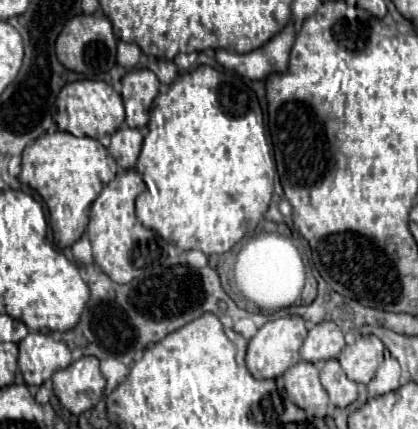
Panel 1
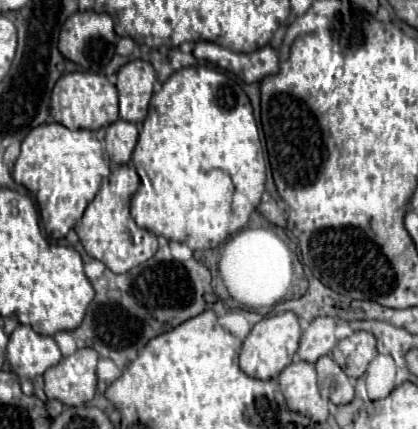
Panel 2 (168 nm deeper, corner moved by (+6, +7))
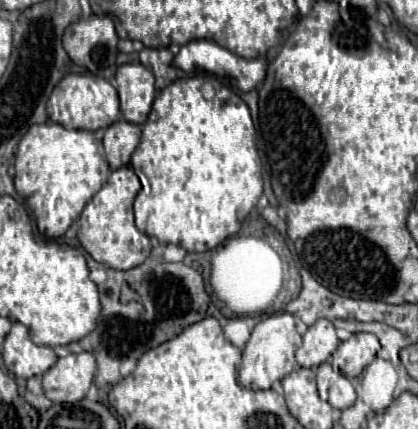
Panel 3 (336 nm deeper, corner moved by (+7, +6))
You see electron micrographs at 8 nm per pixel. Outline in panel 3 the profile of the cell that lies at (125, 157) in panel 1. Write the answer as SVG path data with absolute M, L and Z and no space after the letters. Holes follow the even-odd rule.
M117 121L105 131L103 145L111 169L129 165L131 153L139 145L139 139L141 139L141 127L129 121Z

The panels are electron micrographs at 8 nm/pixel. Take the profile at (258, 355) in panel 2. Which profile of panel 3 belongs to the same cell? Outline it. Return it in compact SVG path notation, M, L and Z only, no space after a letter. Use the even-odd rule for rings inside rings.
M277 313L261 319L253 333L251 339L247 341L243 349L243 363L239 369L239 383L245 385L247 389L275 391L277 395L283 395L283 385L281 379L287 377L295 369L295 351L301 347L301 335L295 329L295 317L289 313Z

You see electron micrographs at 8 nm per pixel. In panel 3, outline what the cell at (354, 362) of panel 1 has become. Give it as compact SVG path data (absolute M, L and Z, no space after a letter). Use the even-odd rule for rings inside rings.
M355 333L347 341L339 343L337 351L333 353L330 364L335 373L341 373L343 377L359 377L361 371L375 359L379 351L379 341L373 337L373 333Z

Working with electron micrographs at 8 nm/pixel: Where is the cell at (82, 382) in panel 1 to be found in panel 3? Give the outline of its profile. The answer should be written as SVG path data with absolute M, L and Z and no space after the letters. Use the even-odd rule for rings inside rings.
M69 353L43 375L43 391L53 403L81 401L93 383L93 375L95 357L91 353Z

